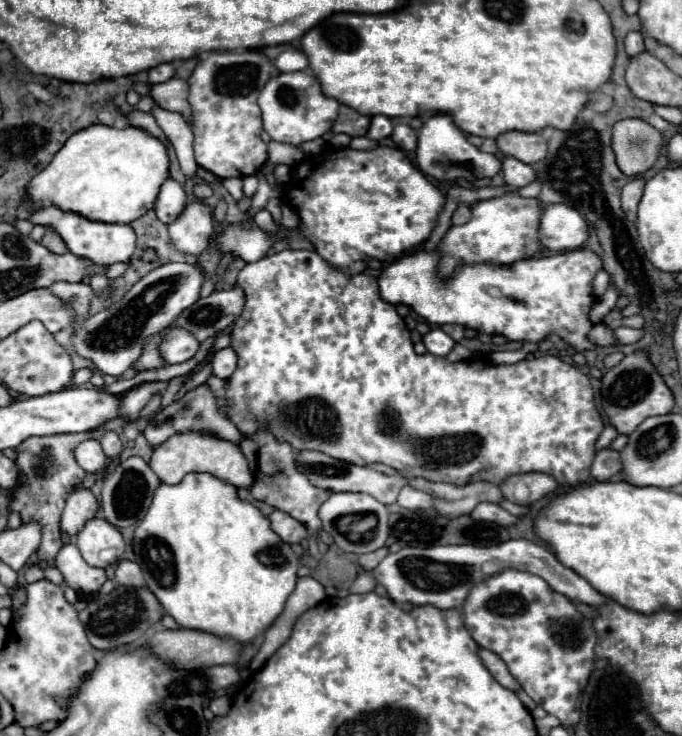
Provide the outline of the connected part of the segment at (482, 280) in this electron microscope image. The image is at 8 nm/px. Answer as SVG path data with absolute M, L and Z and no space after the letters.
M575 249L575 251L563 251L551 257L539 257L539 259L523 259L513 265L461 265L457 267L455 275L449 279L439 279L437 275L437 261L439 253L415 253L405 255L399 261L389 263L381 275L379 275L379 289L381 297L387 303L405 303L415 309L417 315L427 319L435 325L445 323L457 323L463 327L471 327L475 331L487 333L487 335L505 335L511 341L531 341L539 343L547 335L557 335L577 351L593 349L595 345L589 341L587 333L591 331L589 323L589 311L595 303L591 281L599 269L603 269L603 263L597 253L589 249Z

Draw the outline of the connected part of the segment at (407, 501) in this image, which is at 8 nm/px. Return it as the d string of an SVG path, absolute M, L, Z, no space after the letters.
M405 485L405 487L399 491L397 505L401 505L403 509L415 511L415 509L429 509L429 507L433 507L433 501L431 501L431 497L429 497L427 493L417 491L417 489Z

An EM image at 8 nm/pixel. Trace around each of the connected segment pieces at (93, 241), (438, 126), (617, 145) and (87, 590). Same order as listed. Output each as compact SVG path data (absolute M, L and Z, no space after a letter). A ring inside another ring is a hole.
M55 205L31 213L29 221L39 225L53 225L67 243L67 249L71 253L87 257L97 265L113 265L119 261L129 261L131 253L135 251L135 231L131 229L131 225L103 225L101 221L87 221L87 217L79 217L79 213L63 213L63 209L55 209Z
M433 115L425 121L425 125L419 129L419 145L417 145L417 165L419 169L435 179L437 183L443 181L455 181L459 177L465 177L467 181L477 181L483 177L495 177L501 169L501 159L491 153L479 151L475 145L467 141L467 135L451 121L451 115Z
M623 119L613 129L613 151L625 175L643 175L653 167L663 135L643 119Z
M73 543L61 547L61 551L55 557L55 565L63 573L65 585L73 587L79 595L93 595L107 581L105 569L87 565L87 561L81 557L77 545L73 545Z

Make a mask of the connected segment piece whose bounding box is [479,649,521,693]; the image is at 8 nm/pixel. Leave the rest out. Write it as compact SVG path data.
M481 649L479 655L481 655L485 667L491 671L491 675L493 675L503 687L507 687L507 689L511 689L511 691L515 691L515 693L521 689L521 685L515 681L515 677L511 677L505 661L503 661L497 653L491 653L489 649Z

